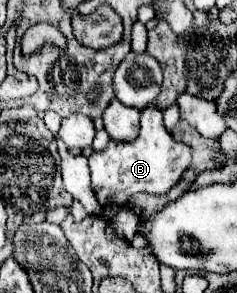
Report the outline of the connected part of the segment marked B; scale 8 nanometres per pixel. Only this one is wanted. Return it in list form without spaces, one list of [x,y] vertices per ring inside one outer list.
[[[144,109],[140,115],[140,135],[134,143],[110,141],[106,149],[94,151],[88,157],[92,191],[100,205],[124,207],[136,193],[166,193],[178,183],[186,167],[190,165],[190,149],[184,143],[174,141],[166,131],[160,109]]]

